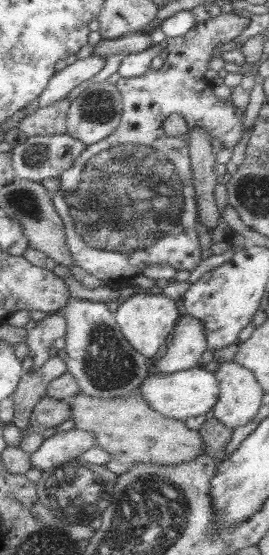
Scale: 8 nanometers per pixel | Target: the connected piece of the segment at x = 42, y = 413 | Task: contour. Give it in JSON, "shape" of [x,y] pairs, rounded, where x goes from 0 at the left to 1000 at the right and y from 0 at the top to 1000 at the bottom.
{"shape":[[[178,710],[141,717],[112,762],[138,777],[208,769],[268,750],[268,730],[253,721],[186,715]]]}

